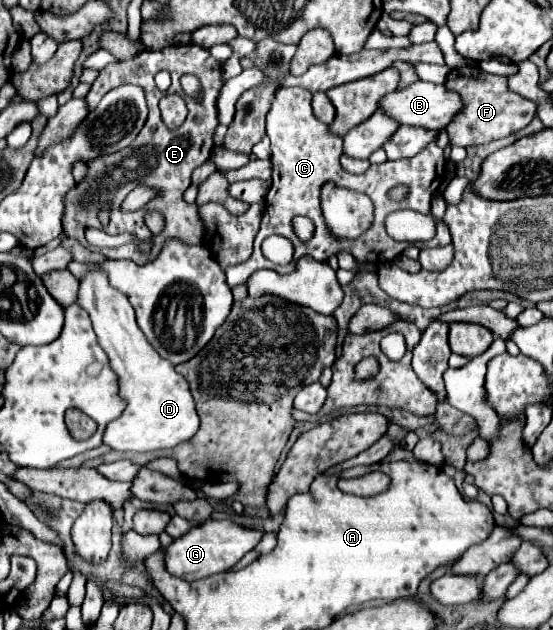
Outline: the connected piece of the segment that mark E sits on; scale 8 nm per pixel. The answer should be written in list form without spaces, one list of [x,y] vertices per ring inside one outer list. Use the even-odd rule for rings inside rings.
[[[171,44],[171,46],[161,48],[157,52],[159,52],[159,56],[153,50],[143,50],[139,56],[135,56],[135,60],[113,62],[99,72],[97,80],[93,82],[93,86],[85,98],[89,112],[93,112],[97,108],[103,94],[107,94],[113,86],[137,84],[147,94],[149,118],[129,148],[125,148],[123,152],[115,152],[111,156],[101,156],[99,160],[91,160],[91,164],[87,164],[85,178],[81,182],[77,182],[75,188],[71,188],[71,192],[67,192],[67,196],[63,198],[63,206],[65,206],[63,232],[67,238],[73,238],[79,244],[83,244],[85,248],[93,250],[95,246],[91,246],[85,238],[87,228],[99,228],[99,230],[105,230],[109,234],[115,234],[115,232],[119,232],[119,226],[121,226],[121,232],[129,232],[129,234],[133,232],[135,240],[131,244],[119,246],[119,248],[95,248],[95,250],[107,258],[131,258],[137,264],[145,264],[147,258],[153,260],[157,256],[157,250],[163,250],[163,244],[167,240],[183,240],[185,244],[199,244],[203,238],[203,224],[201,224],[201,218],[197,214],[197,204],[185,204],[181,196],[183,196],[185,188],[191,184],[191,172],[197,166],[201,166],[205,160],[209,160],[209,156],[211,156],[213,132],[217,128],[215,98],[223,86],[223,82],[221,82],[223,64],[215,62],[205,48],[201,48],[197,44],[189,44],[189,46]],[[163,68],[169,68],[171,80],[173,80],[171,86],[179,88],[177,92],[187,102],[187,108],[189,108],[187,120],[175,132],[171,132],[163,126],[163,122],[159,118],[159,108],[157,108],[157,102],[161,100],[163,92],[155,86],[153,76]],[[183,74],[193,74],[199,78],[199,82],[201,82],[201,98],[199,100],[195,100],[183,92],[183,88],[179,84],[179,78]],[[137,186],[149,186],[149,188],[157,190],[157,196],[153,200],[149,200],[149,204],[143,210],[137,210],[133,214],[123,214],[121,202]],[[103,206],[111,208],[109,210],[109,222],[111,224],[107,224],[107,226],[103,226],[99,222],[99,212]],[[147,208],[149,208],[149,212],[153,212],[153,210],[161,212],[165,218],[165,230],[161,230],[157,236],[153,236],[145,224]],[[147,238],[153,238],[155,246],[153,246],[153,252],[149,256],[141,256],[141,254],[137,254],[137,242],[147,240]]]

